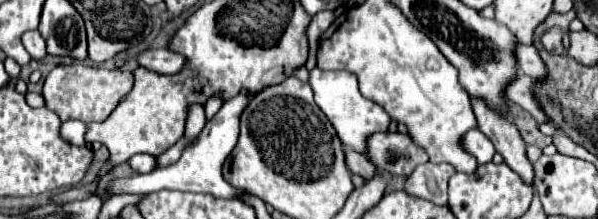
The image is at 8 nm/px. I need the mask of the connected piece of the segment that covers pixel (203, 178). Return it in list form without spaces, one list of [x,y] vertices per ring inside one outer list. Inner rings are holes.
[[[241,90],[237,96],[229,98],[221,110],[205,124],[205,128],[201,130],[199,138],[195,140],[195,144],[191,144],[183,156],[165,168],[155,168],[153,172],[147,174],[137,174],[133,178],[121,178],[109,184],[109,192],[111,194],[151,194],[151,192],[159,192],[159,190],[181,190],[181,192],[201,192],[201,194],[211,194],[215,198],[223,198],[223,200],[235,200],[245,196],[247,192],[241,188],[231,186],[223,174],[221,174],[221,166],[225,162],[225,158],[231,154],[233,146],[237,144],[239,138],[239,120],[241,114],[245,110],[245,106],[255,98],[255,94],[249,94],[249,90]]]

